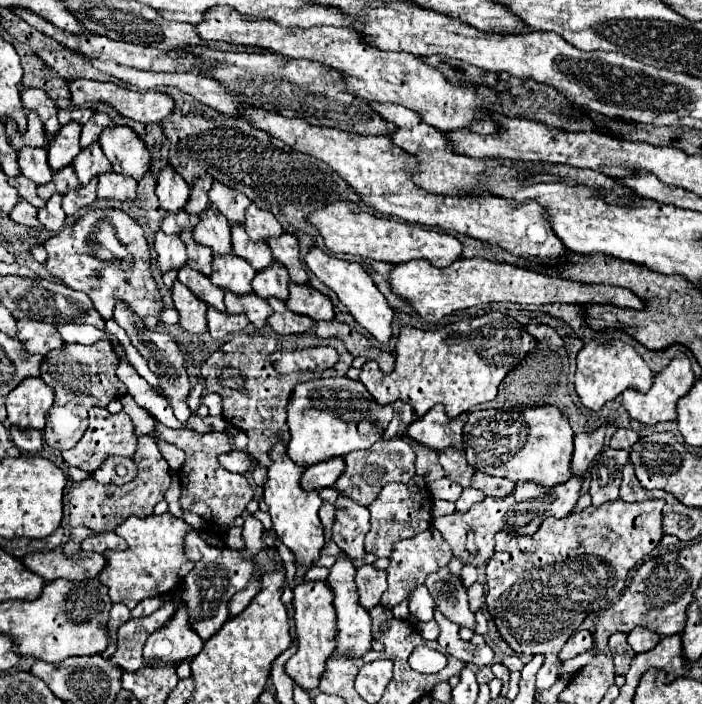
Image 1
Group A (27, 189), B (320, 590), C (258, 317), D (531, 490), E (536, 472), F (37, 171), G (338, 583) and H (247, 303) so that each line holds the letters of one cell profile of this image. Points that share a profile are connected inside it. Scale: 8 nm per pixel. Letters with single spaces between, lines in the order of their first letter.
A
B
C H
D
E
F
G

